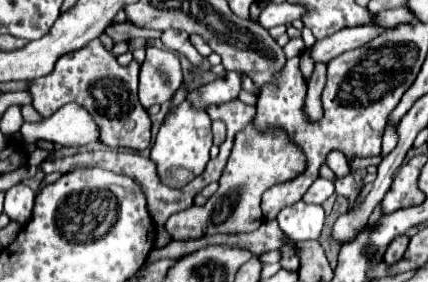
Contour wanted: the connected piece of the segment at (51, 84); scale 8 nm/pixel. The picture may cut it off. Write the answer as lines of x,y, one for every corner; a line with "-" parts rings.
93,40
85,48
61,56
51,74
31,82
29,92
35,110
43,118
49,118
69,102
77,102
91,112
93,120
97,120
103,144
111,148
145,150
151,140
151,120
137,98
137,74
139,66
135,60
123,68
99,40

